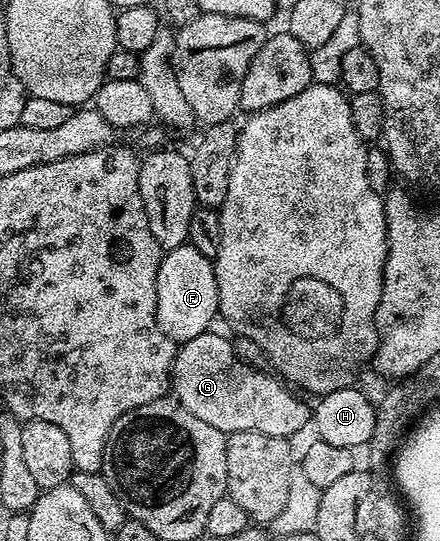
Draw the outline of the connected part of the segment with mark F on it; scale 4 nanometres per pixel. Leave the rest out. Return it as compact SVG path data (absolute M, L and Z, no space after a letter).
M189 242L181 244L179 248L169 249L163 255L160 270L156 274L156 322L160 326L160 330L164 330L164 334L168 338L172 338L175 345L180 346L200 334L209 332L209 323L216 315L219 315L218 291L216 290L213 259L202 254Z

